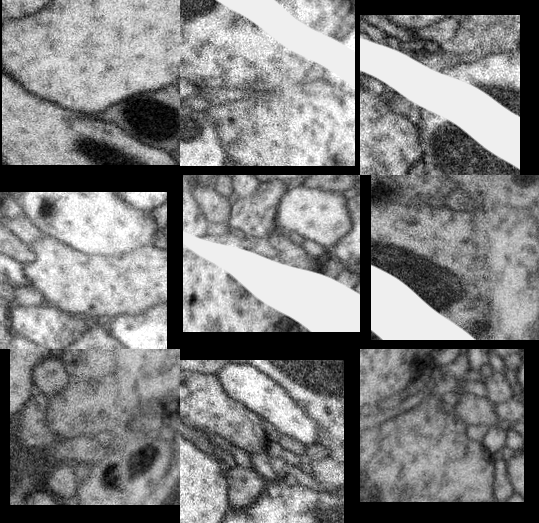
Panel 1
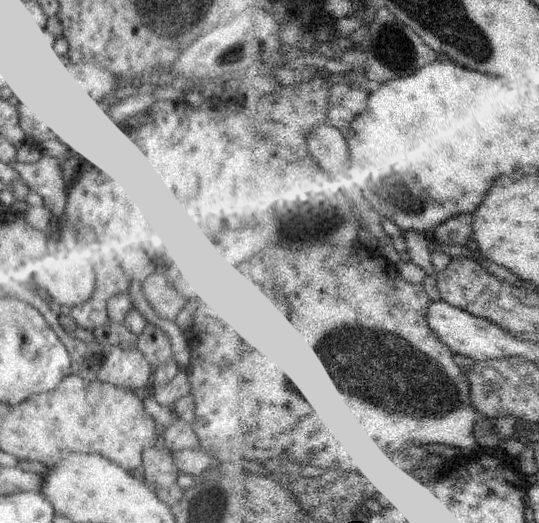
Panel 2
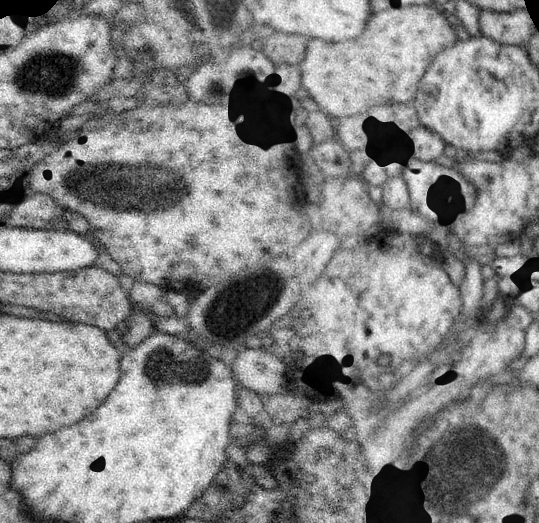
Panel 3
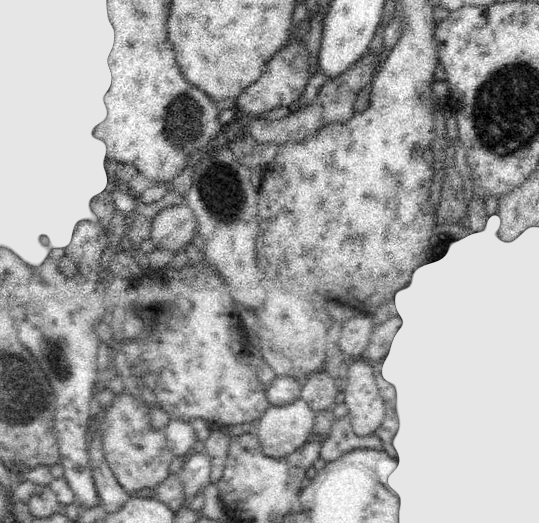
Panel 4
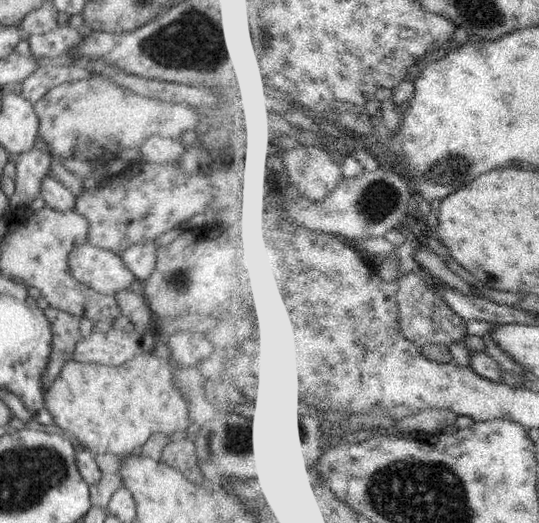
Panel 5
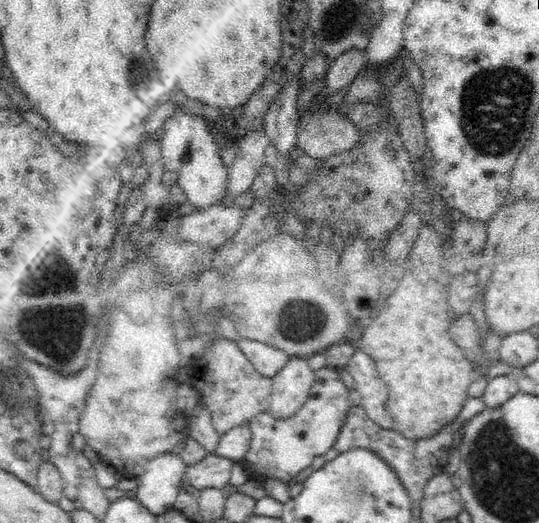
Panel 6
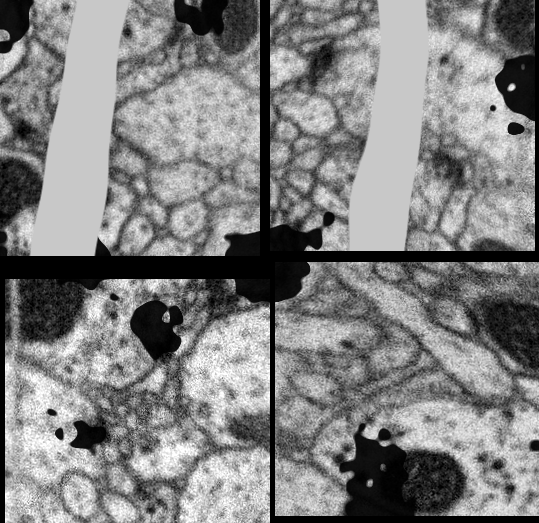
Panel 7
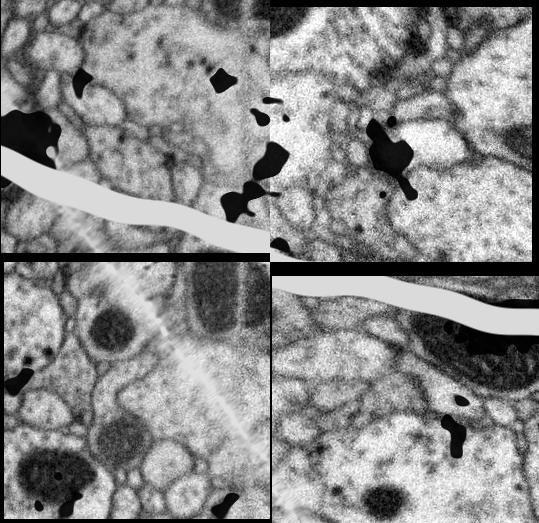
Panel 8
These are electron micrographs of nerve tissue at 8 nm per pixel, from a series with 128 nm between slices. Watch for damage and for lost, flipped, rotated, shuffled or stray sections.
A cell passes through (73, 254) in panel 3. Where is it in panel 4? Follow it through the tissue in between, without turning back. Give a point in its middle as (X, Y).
(354, 13)

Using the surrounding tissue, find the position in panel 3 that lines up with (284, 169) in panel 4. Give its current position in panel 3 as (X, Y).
(177, 275)

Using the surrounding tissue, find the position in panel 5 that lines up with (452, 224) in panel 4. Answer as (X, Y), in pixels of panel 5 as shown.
(315, 443)

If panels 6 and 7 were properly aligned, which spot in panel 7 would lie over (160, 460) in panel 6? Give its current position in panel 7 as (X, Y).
(310, 114)

